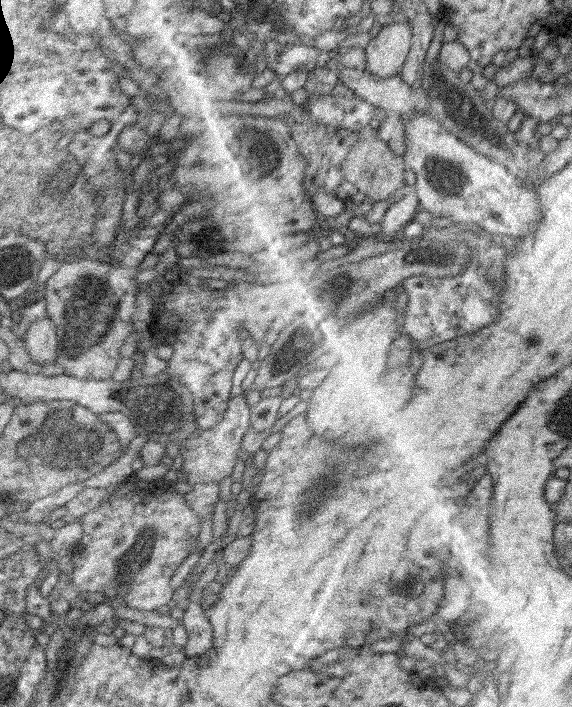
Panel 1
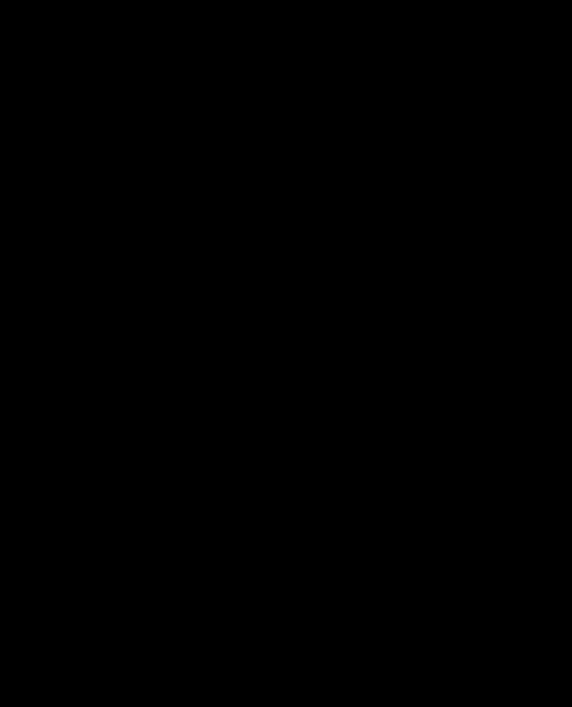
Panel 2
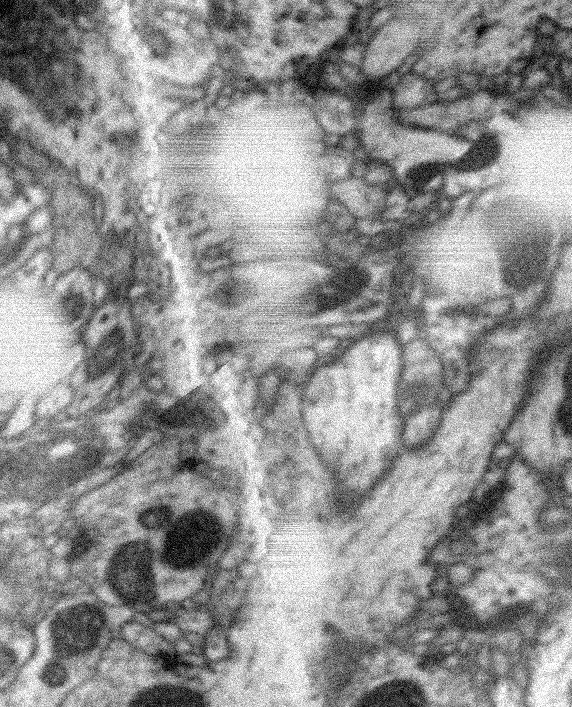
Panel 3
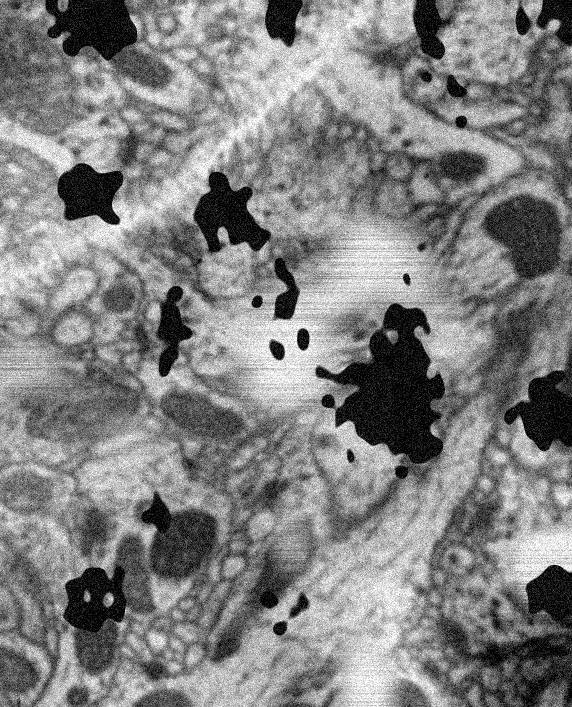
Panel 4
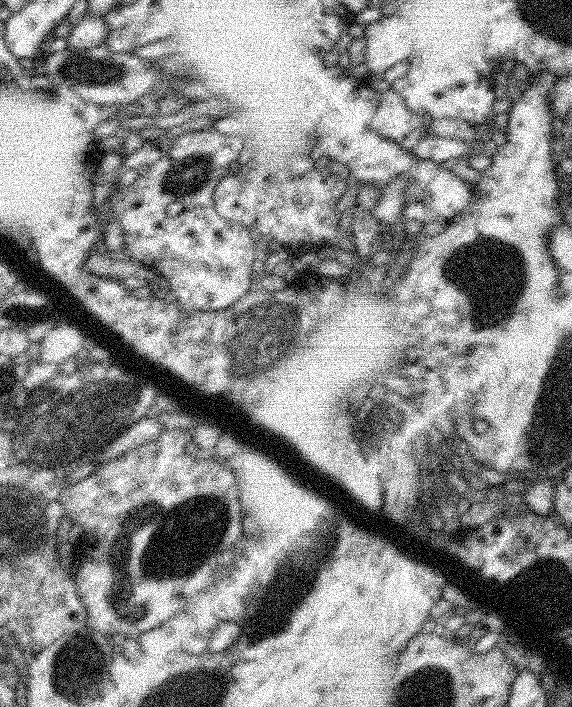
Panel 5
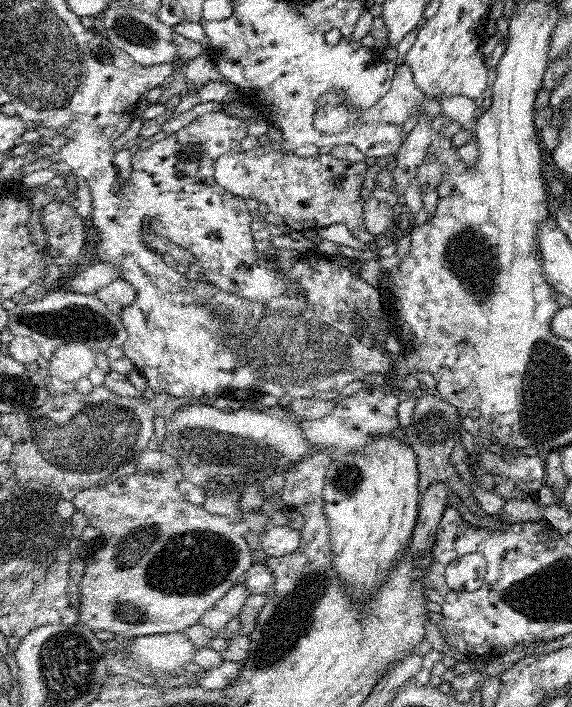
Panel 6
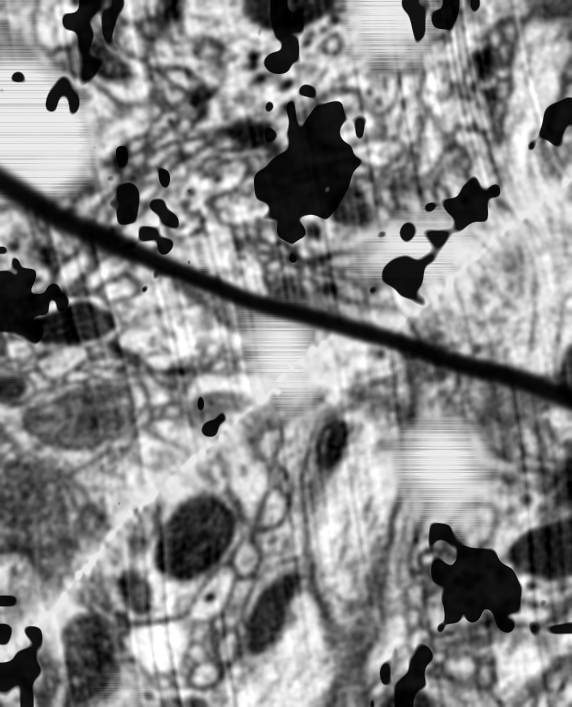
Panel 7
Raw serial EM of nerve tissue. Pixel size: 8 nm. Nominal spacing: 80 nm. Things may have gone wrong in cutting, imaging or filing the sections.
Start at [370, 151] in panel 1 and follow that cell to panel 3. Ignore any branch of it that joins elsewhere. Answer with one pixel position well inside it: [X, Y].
[365, 201]

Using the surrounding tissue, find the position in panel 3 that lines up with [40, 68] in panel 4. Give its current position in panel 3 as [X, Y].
[48, 44]

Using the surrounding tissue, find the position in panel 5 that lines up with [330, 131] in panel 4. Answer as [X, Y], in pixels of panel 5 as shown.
[309, 148]

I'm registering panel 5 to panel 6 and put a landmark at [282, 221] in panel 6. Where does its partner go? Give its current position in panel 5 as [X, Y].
[279, 246]

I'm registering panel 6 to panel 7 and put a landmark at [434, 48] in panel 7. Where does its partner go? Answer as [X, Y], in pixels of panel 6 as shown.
[430, 29]

